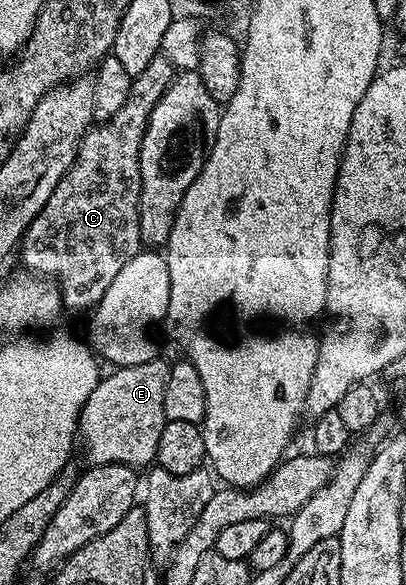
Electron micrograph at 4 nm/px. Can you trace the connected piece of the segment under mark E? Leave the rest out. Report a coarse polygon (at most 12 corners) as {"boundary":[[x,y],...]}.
{"boundary":[[171,362],[115,368],[78,420],[90,465],[149,466]]}

